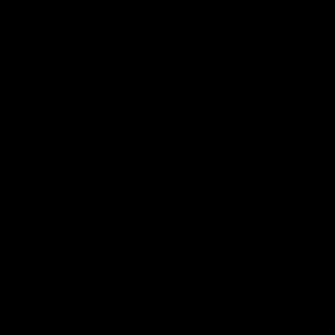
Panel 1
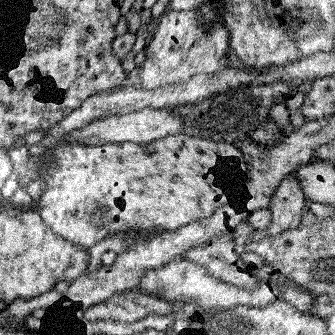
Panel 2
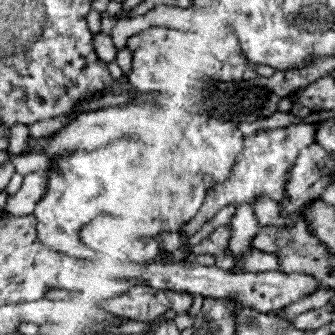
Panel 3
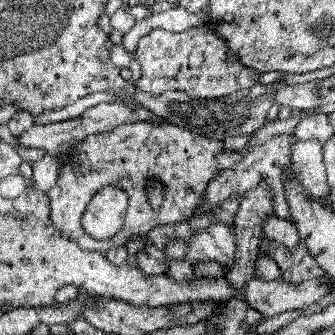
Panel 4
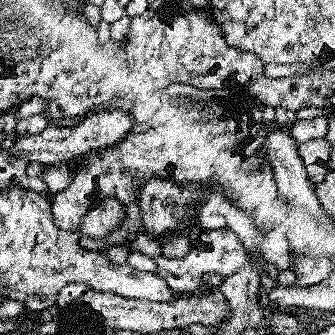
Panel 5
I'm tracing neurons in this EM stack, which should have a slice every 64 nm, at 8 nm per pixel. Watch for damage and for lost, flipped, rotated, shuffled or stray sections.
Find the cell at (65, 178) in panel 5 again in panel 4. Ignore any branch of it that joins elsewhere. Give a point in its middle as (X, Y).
(46, 173)

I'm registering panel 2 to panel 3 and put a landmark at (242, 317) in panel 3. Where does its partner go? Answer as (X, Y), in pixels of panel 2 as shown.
(236, 324)

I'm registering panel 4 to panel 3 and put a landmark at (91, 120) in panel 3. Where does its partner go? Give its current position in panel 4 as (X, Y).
(97, 113)

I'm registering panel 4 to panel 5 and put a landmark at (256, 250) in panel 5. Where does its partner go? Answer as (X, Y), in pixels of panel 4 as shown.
(250, 246)

